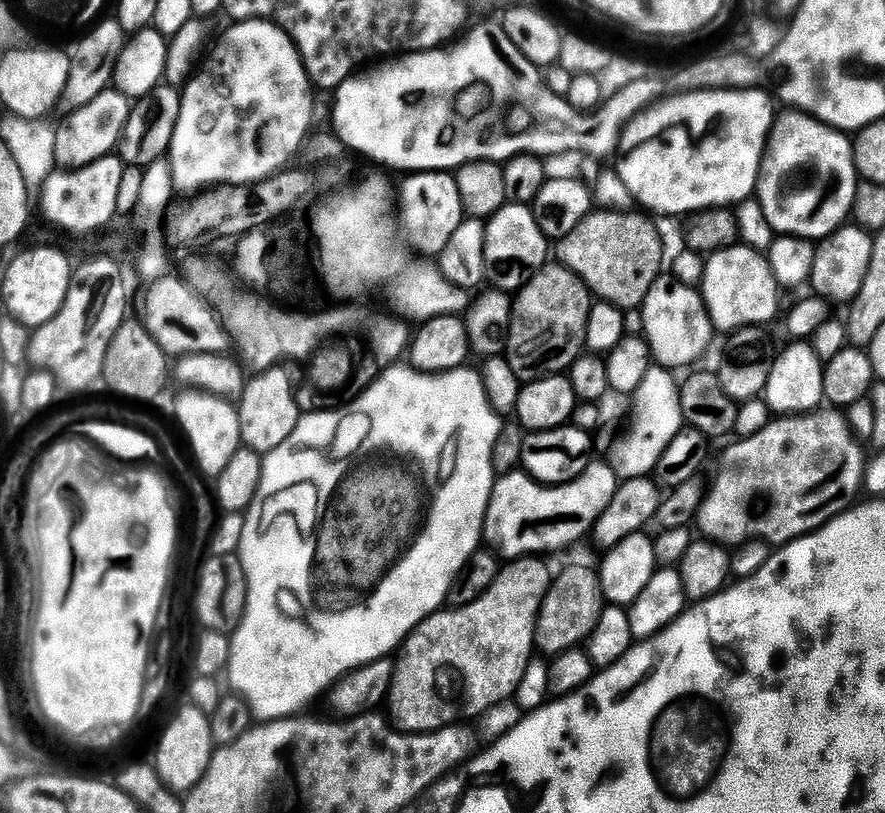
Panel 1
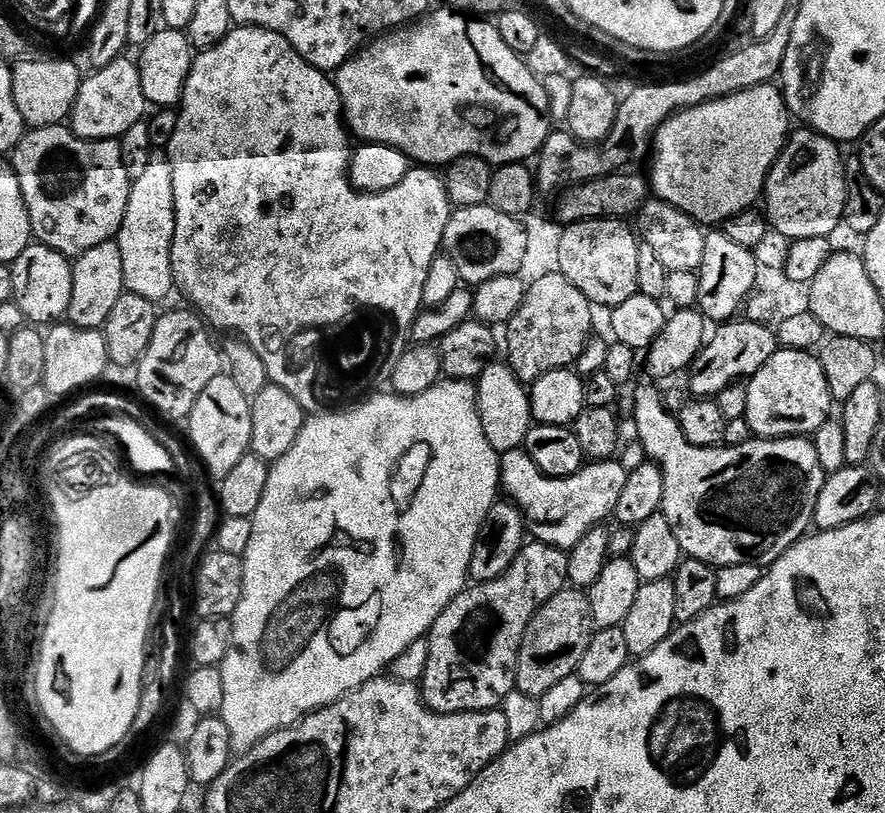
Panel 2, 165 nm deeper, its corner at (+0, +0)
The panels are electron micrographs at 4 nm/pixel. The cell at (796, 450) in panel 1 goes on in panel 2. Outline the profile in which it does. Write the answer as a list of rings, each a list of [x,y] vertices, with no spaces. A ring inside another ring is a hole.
[[[640,388],[636,392],[636,432],[648,455],[645,457],[658,464],[664,476],[660,510],[667,518],[681,553],[691,560],[706,562],[716,568],[742,564],[740,556],[735,555],[733,550],[732,536],[728,536],[728,532],[720,532],[720,528],[708,528],[708,524],[700,524],[696,505],[708,484],[723,478],[732,464],[739,464],[743,456],[752,452],[752,448],[747,448],[743,443],[739,446],[706,448],[692,445],[680,432],[677,417],[664,409],[659,394],[652,388]]]

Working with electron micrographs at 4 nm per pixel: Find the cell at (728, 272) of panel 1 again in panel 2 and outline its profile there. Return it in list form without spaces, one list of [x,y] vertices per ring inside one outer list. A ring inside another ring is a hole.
[[[712,230],[705,235],[704,253],[696,277],[698,298],[695,302],[695,307],[705,321],[728,322],[737,315],[736,310],[741,309],[752,292],[756,268],[753,249],[730,242],[730,238],[726,238],[720,230]]]

